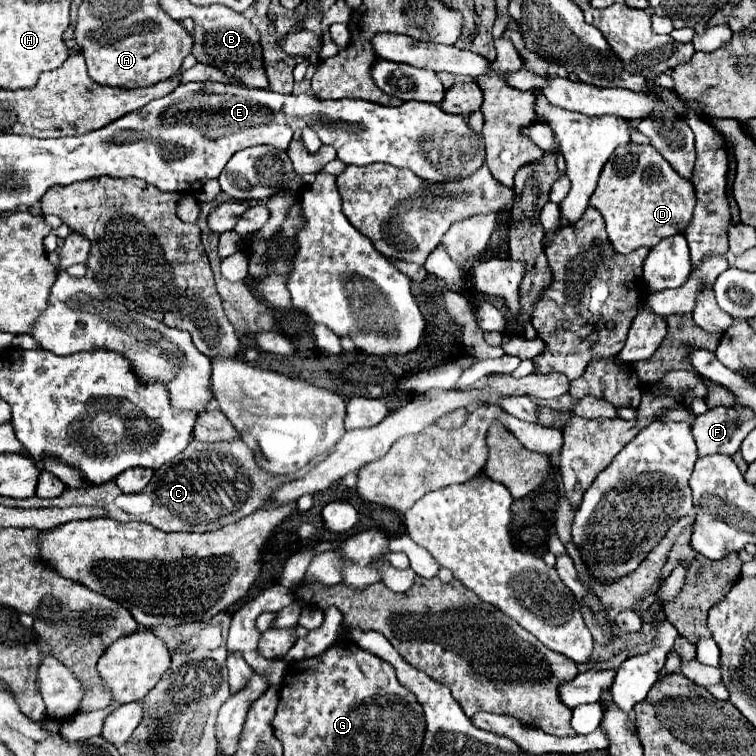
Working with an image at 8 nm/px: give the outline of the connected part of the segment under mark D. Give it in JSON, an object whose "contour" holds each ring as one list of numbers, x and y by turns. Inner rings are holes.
{"contour":[[626,143,616,147,604,165,590,207,600,211,612,247,624,255,638,247,654,247,662,237,684,233,692,221,694,201,692,183,682,181,652,145]]}

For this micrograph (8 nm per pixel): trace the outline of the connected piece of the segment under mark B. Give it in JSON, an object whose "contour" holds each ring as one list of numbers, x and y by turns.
{"contour":[[208,5,208,7,196,7,196,15,192,15,192,19,194,19,194,49,192,49,192,53,196,55,196,59,200,63,214,65,214,67,226,71,228,75,240,79,246,87,252,87,252,89,254,87,264,89,268,85,268,79,262,69,262,49,258,49,258,45,260,45,258,31,252,27,252,23,242,13,236,13,224,5]]}

